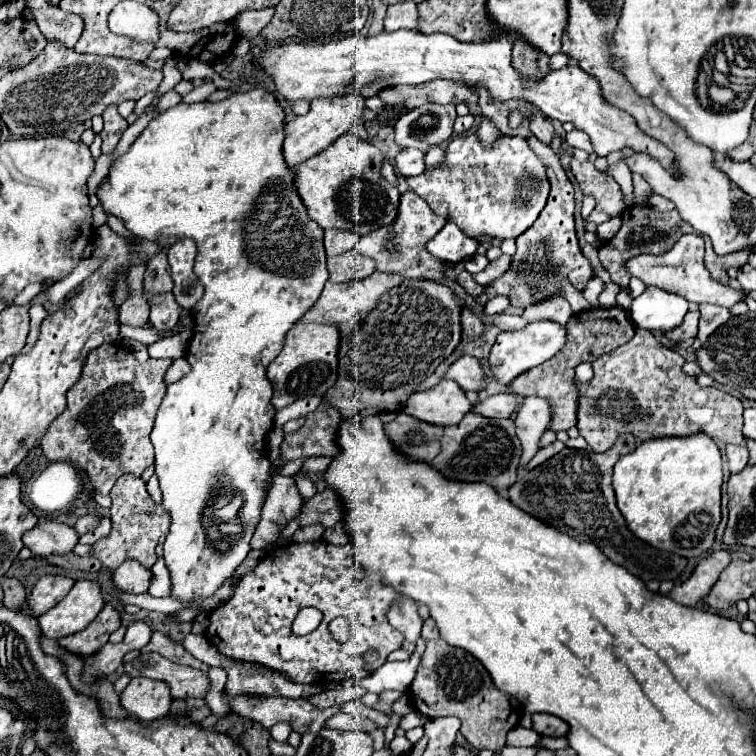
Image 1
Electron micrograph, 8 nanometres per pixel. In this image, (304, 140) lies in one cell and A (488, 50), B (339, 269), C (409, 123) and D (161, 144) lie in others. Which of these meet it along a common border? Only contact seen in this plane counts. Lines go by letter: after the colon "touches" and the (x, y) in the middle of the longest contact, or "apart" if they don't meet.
A: touches (340, 94)
B: apart
C: apart
D: touches (282, 149)

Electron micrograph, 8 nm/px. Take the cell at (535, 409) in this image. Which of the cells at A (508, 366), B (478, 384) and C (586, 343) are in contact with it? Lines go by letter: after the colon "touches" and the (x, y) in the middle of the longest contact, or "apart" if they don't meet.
A: apart
B: apart
C: touches (549, 402)

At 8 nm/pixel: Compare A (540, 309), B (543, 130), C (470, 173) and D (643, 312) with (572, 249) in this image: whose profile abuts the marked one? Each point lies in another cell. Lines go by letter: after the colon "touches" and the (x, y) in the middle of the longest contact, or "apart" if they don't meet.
A: touches (542, 300)
B: touches (540, 140)
C: touches (548, 181)
D: apart

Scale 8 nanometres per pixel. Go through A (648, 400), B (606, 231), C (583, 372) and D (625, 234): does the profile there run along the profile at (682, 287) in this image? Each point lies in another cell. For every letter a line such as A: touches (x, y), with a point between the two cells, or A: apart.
A: apart
B: apart
C: apart
D: touches (647, 253)

